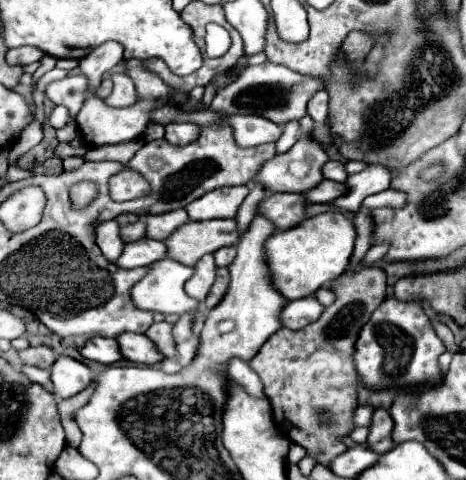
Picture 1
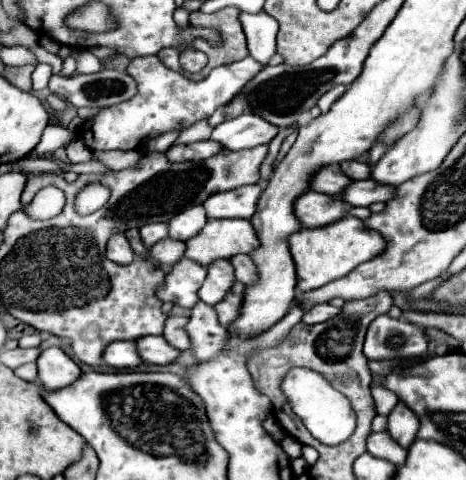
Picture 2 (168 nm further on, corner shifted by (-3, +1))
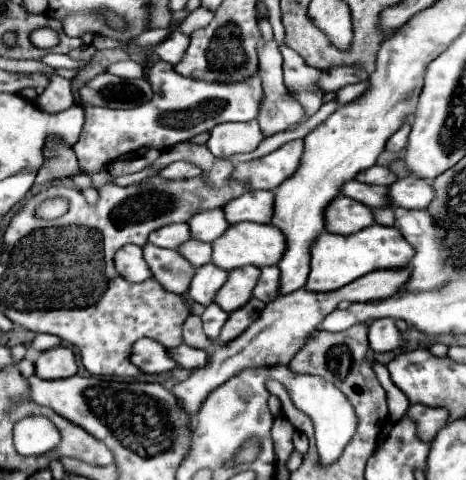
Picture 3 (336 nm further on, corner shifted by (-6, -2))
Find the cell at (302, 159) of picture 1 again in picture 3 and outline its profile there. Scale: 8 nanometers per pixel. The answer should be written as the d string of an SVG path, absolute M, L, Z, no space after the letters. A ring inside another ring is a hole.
M356 179L342 185L342 193L354 201L360 201L368 207L386 207L386 187L380 185L366 185Z

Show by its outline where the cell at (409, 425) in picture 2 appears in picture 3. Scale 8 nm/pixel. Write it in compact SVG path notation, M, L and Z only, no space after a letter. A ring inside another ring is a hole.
M410 405L406 411L406 419L410 419L416 425L418 439L426 443L430 443L436 437L446 417L448 417L446 409L432 409L426 405Z

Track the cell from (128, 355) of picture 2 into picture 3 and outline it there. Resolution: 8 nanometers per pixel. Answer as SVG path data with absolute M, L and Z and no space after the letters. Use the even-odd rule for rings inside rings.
M140 339L130 351L130 361L144 373L164 373L176 367L164 345L154 339Z

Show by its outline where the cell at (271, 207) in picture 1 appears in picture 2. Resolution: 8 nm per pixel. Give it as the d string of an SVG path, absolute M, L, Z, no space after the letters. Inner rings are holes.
M309 190L295 202L295 212L299 214L299 220L305 228L321 228L345 218L349 204L341 196Z

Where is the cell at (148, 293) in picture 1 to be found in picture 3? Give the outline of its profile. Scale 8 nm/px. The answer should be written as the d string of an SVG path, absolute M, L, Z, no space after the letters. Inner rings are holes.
M206 263L206 267L198 267L194 273L194 279L188 287L188 295L192 301L200 303L200 305L208 305L214 299L214 293L218 291L218 287L222 287L222 283L226 281L228 271L218 269L212 263Z

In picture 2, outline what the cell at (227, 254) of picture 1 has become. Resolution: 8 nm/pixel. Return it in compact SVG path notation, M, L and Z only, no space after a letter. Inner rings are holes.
M235 256L229 260L235 268L235 276L239 282L243 282L245 286L255 284L257 282L257 266L251 260L251 256Z

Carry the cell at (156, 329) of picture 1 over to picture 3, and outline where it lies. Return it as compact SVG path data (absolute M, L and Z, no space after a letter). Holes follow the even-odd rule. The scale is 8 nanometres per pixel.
M190 315L186 319L186 323L182 325L182 337L184 337L184 343L194 347L194 349L204 349L206 351L212 345L212 341L202 331L202 319L196 317L196 315Z

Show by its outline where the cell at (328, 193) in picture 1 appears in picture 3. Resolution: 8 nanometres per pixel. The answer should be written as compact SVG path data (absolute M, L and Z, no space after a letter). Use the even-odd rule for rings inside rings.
M414 175L396 179L390 187L390 205L392 207L406 207L406 209L424 209L434 197L432 187Z

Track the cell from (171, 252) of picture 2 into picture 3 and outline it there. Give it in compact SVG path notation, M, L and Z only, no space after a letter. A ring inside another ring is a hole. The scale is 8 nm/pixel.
M190 239L178 247L178 253L190 261L194 267L200 267L204 263L210 263L210 243L202 243L196 239Z

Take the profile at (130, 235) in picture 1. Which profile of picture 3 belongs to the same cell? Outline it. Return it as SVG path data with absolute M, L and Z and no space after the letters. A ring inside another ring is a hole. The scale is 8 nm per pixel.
M186 223L166 225L166 227L150 233L150 243L154 243L156 247L166 247L166 249L176 249L180 243L184 243L188 239L190 239L190 233L188 233Z

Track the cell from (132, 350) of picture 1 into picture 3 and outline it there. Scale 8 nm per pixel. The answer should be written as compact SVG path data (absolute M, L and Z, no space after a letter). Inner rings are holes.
M182 343L182 345L174 347L174 349L170 349L170 357L178 363L178 367L196 369L196 367L202 367L206 363L208 353L200 351L200 349L194 349L194 347L188 347L188 345Z

